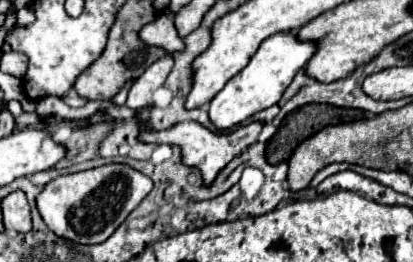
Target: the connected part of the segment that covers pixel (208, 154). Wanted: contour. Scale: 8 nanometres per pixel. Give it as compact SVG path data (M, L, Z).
M186 121L186 123L180 123L172 129L166 129L166 131L152 131L152 133L142 133L140 139L146 141L146 143L168 143L168 145L180 145L182 147L182 161L190 167L198 167L202 171L202 177L204 177L204 183L210 185L212 179L218 175L218 171L222 167L228 165L228 161L232 157L236 157L238 153L242 153L248 145L252 145L258 135L262 131L262 123L260 121L252 121L248 125L242 125L238 127L236 131L230 131L230 133L212 133L208 131L204 125L196 123L196 121Z

